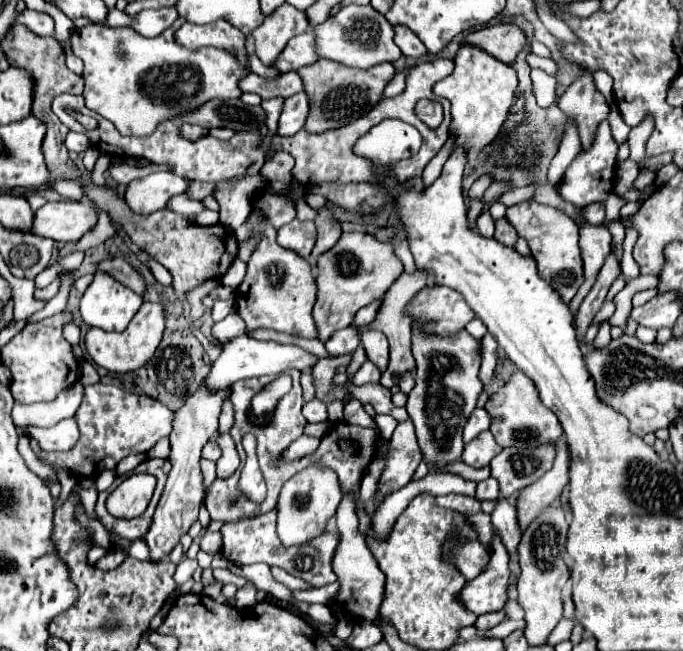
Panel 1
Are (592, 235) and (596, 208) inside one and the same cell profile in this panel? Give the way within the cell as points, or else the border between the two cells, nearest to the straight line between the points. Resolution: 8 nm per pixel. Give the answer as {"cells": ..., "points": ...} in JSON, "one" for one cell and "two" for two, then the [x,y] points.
{"cells":"two","points":[[580,217],[584,217],[591,225],[604,225]]}

